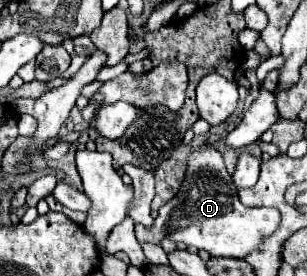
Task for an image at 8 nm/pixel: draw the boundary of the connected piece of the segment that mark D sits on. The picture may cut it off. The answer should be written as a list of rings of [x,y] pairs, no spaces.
[[[203,145],[189,153],[185,179],[179,187],[179,193],[159,209],[155,225],[151,229],[135,225],[135,233],[139,243],[159,243],[163,237],[169,237],[175,243],[205,249],[213,257],[243,259],[249,255],[249,251],[253,251],[253,247],[261,243],[263,237],[271,235],[277,225],[277,209],[253,209],[245,207],[239,201],[237,187],[233,185],[233,177],[225,169],[221,153],[211,145]]]

